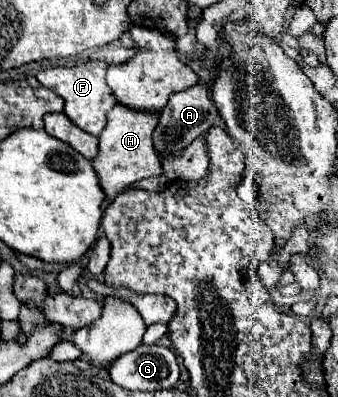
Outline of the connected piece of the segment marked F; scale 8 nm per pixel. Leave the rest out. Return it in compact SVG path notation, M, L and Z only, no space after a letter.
M90 61L90 65L80 65L80 67L50 67L46 71L40 71L36 79L64 99L64 113L66 117L70 117L74 125L78 125L90 135L100 135L102 129L106 127L106 115L116 103L114 95L110 93L104 81L106 69L108 69L106 63Z

